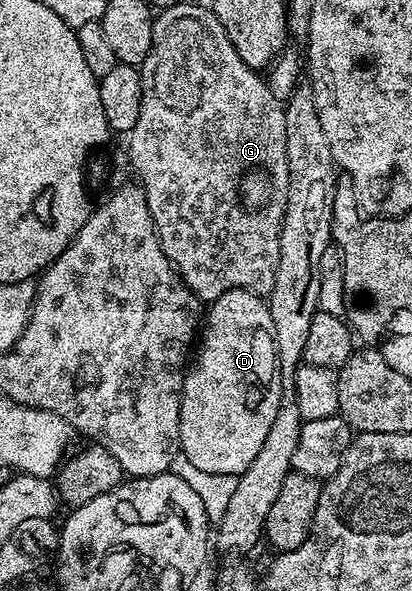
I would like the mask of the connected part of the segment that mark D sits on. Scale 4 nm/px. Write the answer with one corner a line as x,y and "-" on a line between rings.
245,288
229,290
208,305
209,317
204,317
203,327
199,332
199,347
196,349
197,361
192,361
191,367
185,373
185,385
181,391
181,452
199,470
207,470
207,474
231,474
238,477
255,462
255,454
263,450
263,442
267,442
267,434
275,423
275,414
279,414
281,405
281,373
277,366
277,347
273,341
273,323
269,313
268,303
256,292
249,292

